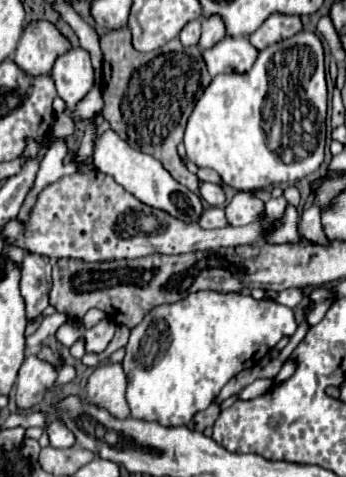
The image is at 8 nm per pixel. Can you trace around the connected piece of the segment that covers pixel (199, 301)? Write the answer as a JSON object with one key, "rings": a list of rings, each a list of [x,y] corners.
{"rings":[[[199,291],[177,303],[155,307],[135,329],[131,329],[125,357],[121,361],[127,375],[127,403],[131,417],[155,421],[163,427],[187,425],[197,411],[203,411],[213,403],[231,377],[235,377],[241,369],[259,363],[279,339],[291,337],[295,331],[297,321],[289,307],[279,305],[273,299],[257,301],[251,295],[241,293]]]}

